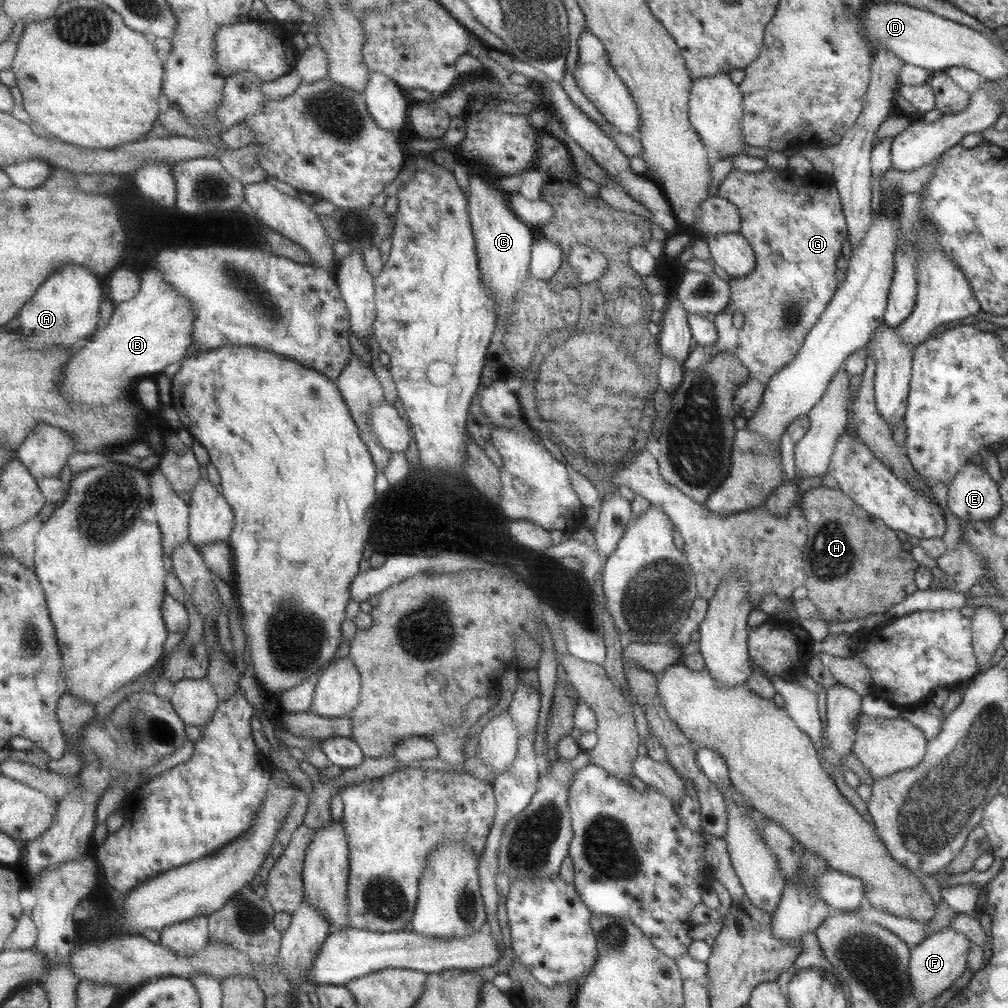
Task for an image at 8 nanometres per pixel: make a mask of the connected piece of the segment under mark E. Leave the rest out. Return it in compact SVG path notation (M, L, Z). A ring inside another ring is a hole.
M972 462L954 476L948 484L948 508L959 518L980 522L996 518L1003 500L996 484L981 464Z

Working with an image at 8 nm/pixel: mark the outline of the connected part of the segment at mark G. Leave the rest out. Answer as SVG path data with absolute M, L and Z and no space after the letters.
M768 167L757 173L733 168L719 184L717 194L738 208L741 216L740 231L752 245L756 266L746 276L731 277L731 301L714 318L718 340L712 346L699 345L682 365L686 371L691 371L719 352L735 354L749 370L749 377L745 384L735 390L734 410L739 416L748 419L756 414L771 377L794 360L802 349L806 335L832 300L839 285L836 280L836 262L847 241L847 222L839 190L829 173L812 171L810 175L801 177L790 168L776 170Z

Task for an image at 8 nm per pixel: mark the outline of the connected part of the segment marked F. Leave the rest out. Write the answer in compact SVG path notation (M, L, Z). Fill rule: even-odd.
M944 927L940 932L928 935L918 946L911 949L909 977L911 989L920 1004L940 996L943 990L949 988L968 968L968 953L971 940L952 927Z

